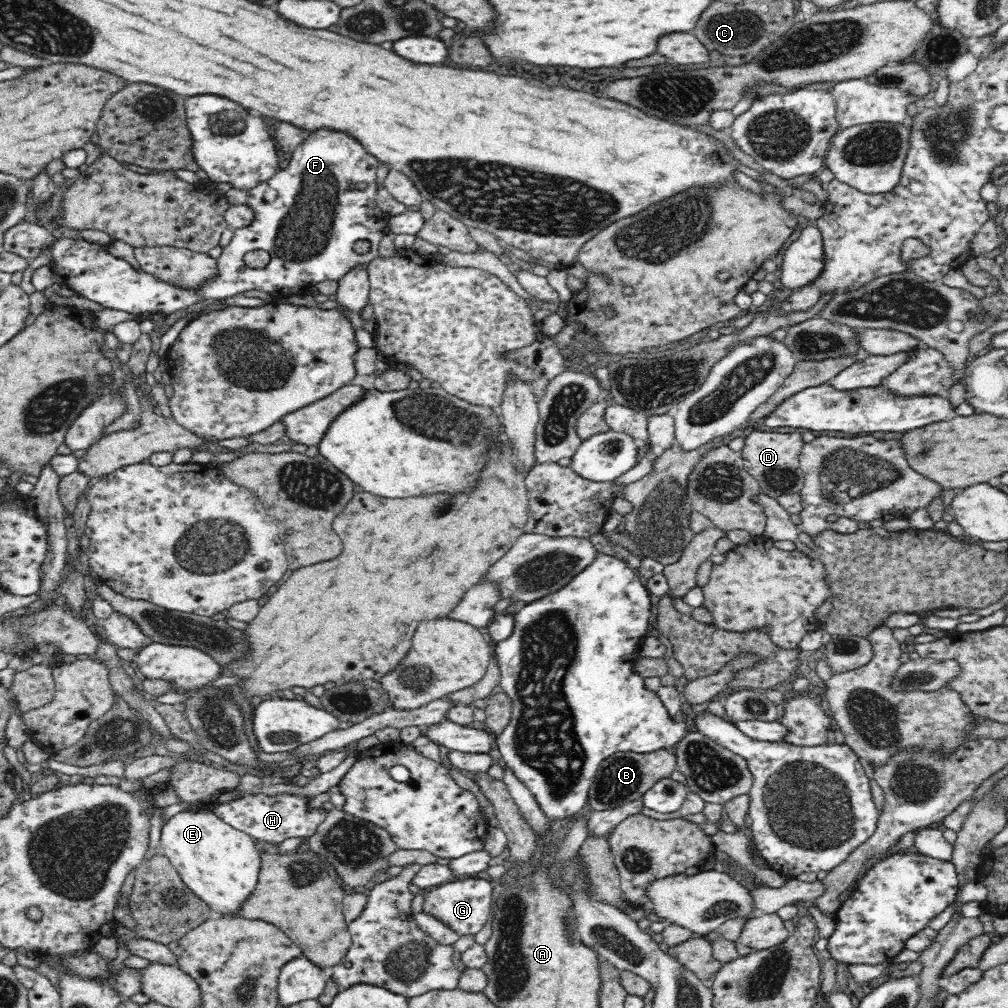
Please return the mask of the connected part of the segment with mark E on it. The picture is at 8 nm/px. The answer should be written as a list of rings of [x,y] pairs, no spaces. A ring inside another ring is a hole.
[[[212,810],[182,811],[162,826],[162,853],[178,871],[186,888],[206,903],[214,917],[241,920],[242,904],[252,896],[259,880],[261,850],[257,840],[226,825]]]

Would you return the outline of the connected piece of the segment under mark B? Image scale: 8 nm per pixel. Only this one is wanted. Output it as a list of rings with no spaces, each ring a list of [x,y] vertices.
[[[661,749],[652,753],[615,753],[598,767],[597,773],[591,780],[588,791],[587,803],[593,811],[612,810],[618,808],[630,800],[641,798],[647,790],[650,790],[658,780],[670,777],[670,773],[677,769],[675,754],[670,754]]]

